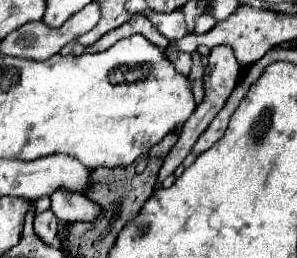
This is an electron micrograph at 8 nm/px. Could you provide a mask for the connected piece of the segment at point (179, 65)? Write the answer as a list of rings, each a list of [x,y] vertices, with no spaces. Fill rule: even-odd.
[[[171,53],[169,59],[175,65],[175,71],[179,75],[183,75],[183,77],[189,75],[189,69],[191,69],[191,55],[189,53]]]

